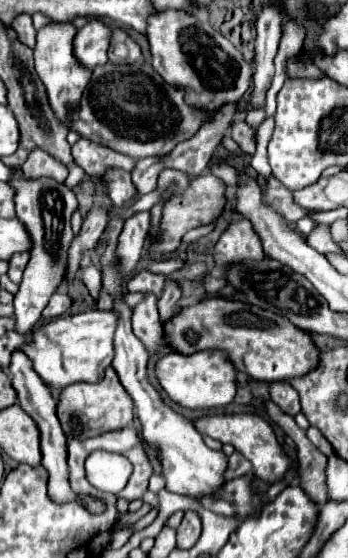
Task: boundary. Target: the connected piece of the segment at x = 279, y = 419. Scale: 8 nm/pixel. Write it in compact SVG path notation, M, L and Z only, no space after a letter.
M266 401L264 403L268 417L284 427L284 433L288 437L294 439L294 443L298 445L298 465L300 465L300 487L304 489L304 493L316 503L316 505L324 505L328 501L328 487L326 487L326 465L328 459L326 455L322 455L306 437L306 431L302 431L294 419L290 415L286 415L276 403Z

